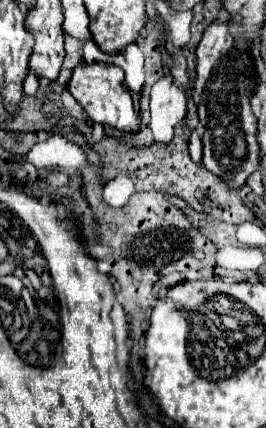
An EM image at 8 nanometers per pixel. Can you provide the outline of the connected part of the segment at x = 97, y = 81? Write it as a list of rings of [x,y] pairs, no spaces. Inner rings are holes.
[[[80,64],[74,68],[72,78],[68,82],[70,94],[84,108],[92,122],[102,122],[114,126],[124,132],[136,132],[140,126],[140,112],[134,108],[134,100],[130,90],[124,86],[124,72],[114,64]]]

